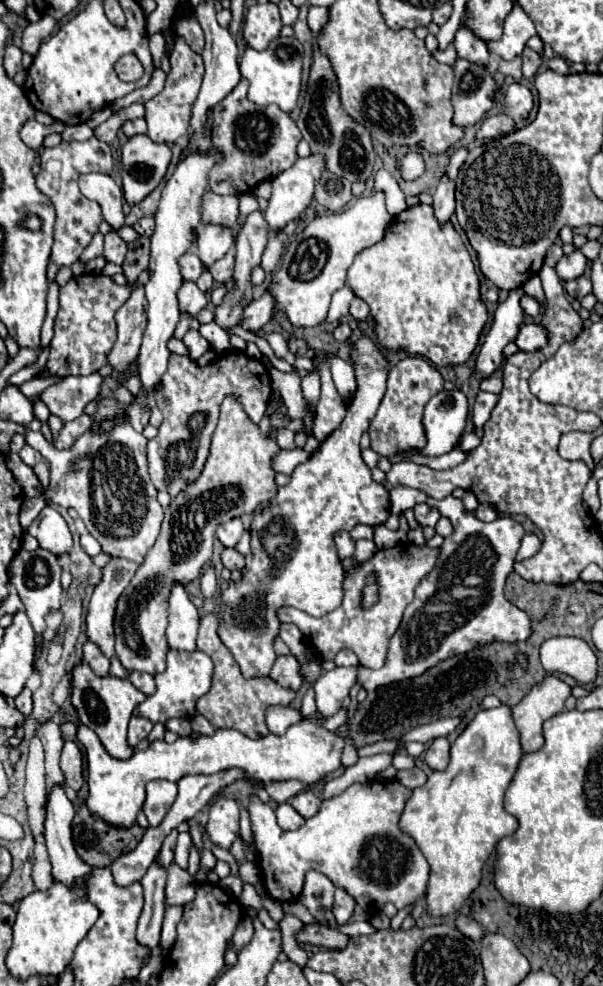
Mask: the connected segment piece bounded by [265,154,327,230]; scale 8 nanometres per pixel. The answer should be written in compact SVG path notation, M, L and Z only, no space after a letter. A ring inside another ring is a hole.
M309 154L305 158L299 158L289 170L281 172L277 178L273 178L273 194L269 198L269 206L265 210L265 220L269 224L271 230L275 228L281 228L285 224L289 224L291 220L299 218L307 208L309 204L313 202L315 198L315 186L317 186L317 180L321 178L321 174L325 172L325 156L317 156L317 154Z

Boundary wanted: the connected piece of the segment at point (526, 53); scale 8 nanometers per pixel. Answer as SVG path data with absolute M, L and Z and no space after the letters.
M525 48L523 50L523 76L527 80L537 74L537 70L541 68L541 64L543 64L543 58L541 58L539 52L535 52L531 48Z

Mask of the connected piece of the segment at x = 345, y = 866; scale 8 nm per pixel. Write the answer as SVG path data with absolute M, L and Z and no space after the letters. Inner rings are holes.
M377 780L351 784L343 794L323 800L321 810L293 832L281 830L273 806L253 796L249 802L251 832L267 896L297 900L305 884L305 872L317 870L335 886L347 886L347 892L367 914L377 914L387 902L405 908L423 898L429 864L413 838L399 830L399 816L409 796L411 790L397 780L385 780L385 784Z

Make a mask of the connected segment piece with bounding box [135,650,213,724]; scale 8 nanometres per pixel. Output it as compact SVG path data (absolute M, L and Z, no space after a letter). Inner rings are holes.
M169 650L167 652L167 668L165 672L155 676L157 682L157 692L153 696L147 696L145 702L141 702L135 708L137 716L145 716L151 722L167 722L169 718L175 716L191 716L195 712L195 702L207 694L211 688L211 676L213 676L213 660L199 650L193 652L177 652Z

